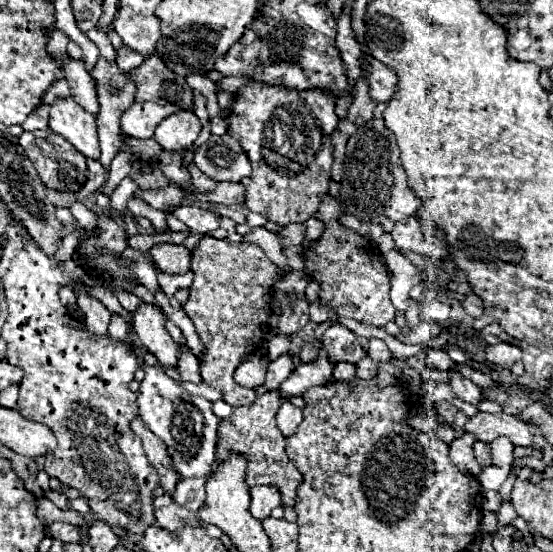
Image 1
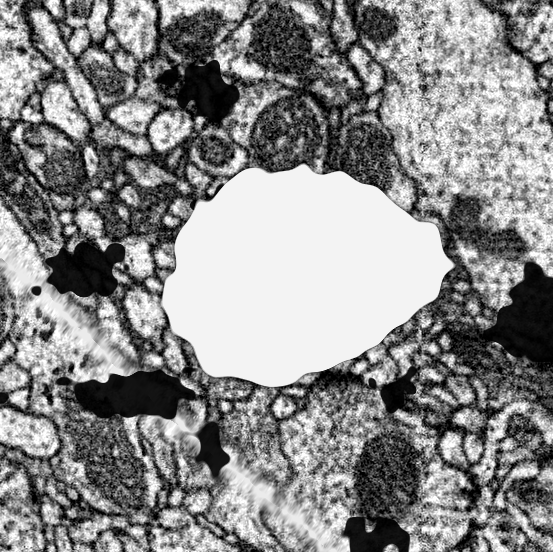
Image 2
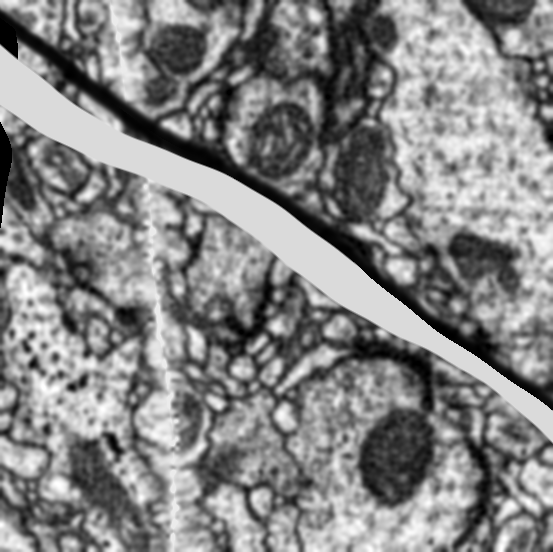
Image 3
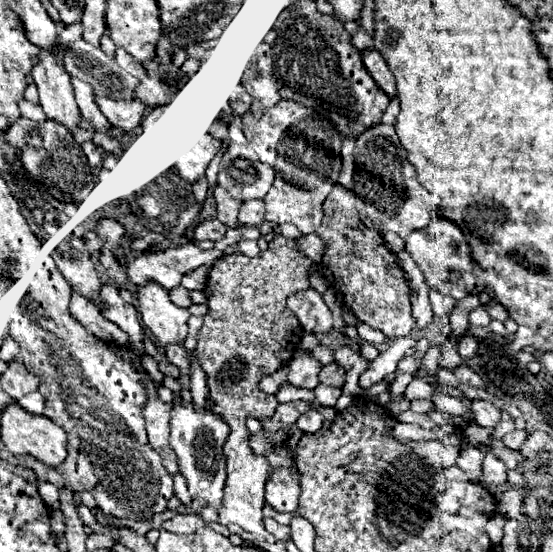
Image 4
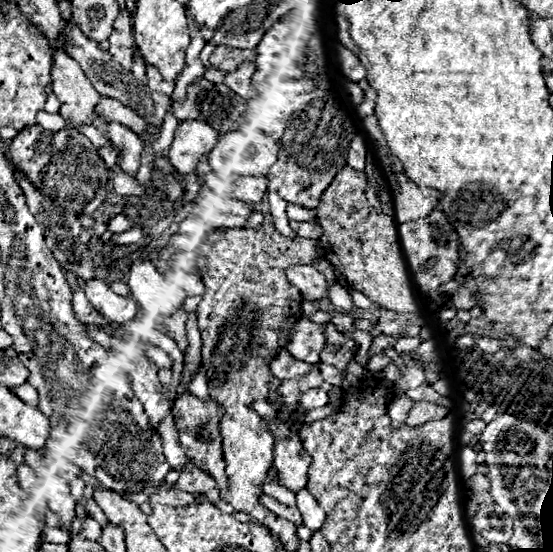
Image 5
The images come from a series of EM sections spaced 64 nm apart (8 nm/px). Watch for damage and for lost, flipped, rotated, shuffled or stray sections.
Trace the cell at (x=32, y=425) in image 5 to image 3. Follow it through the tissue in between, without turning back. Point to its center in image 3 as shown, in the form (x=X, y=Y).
(x=28, y=462)

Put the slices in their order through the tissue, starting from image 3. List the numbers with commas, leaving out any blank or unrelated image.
3, 1, 2, 4, 5

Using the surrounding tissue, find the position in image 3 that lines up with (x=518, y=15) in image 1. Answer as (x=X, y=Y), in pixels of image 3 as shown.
(x=515, y=9)

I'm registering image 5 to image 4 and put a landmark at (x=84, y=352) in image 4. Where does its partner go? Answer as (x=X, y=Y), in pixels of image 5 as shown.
(x=76, y=346)

